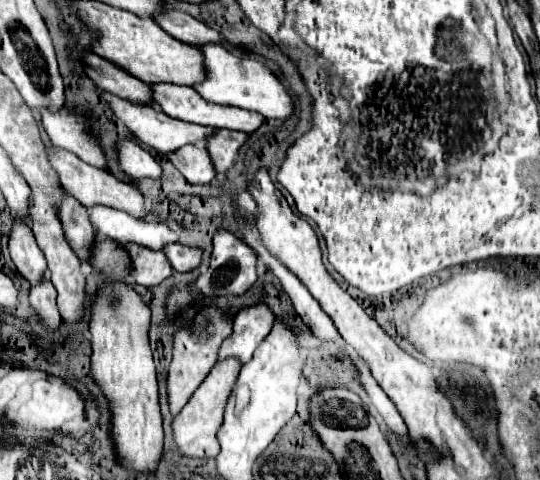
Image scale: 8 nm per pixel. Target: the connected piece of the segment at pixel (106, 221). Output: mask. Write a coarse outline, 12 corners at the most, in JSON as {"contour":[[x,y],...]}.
{"contour":[[105,205],[89,209],[99,235],[157,251],[179,235]]}

